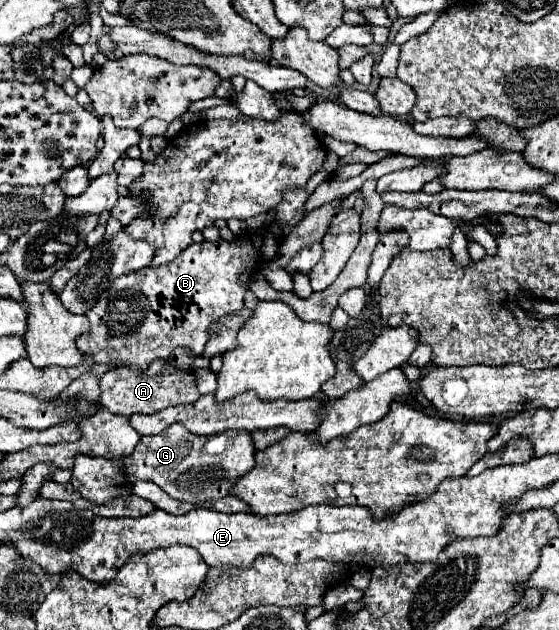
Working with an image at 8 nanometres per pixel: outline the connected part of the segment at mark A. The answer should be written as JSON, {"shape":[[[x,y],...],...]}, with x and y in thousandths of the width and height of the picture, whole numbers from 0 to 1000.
{"shape":[[[274,573],[274,579],[267,579],[267,586],[259,589],[206,583],[177,602],[177,617],[181,617],[181,643],[199,656],[224,662],[234,662],[242,656],[270,659],[295,646],[349,640],[360,630],[345,592],[317,586],[313,579],[306,579],[306,573]]]}

